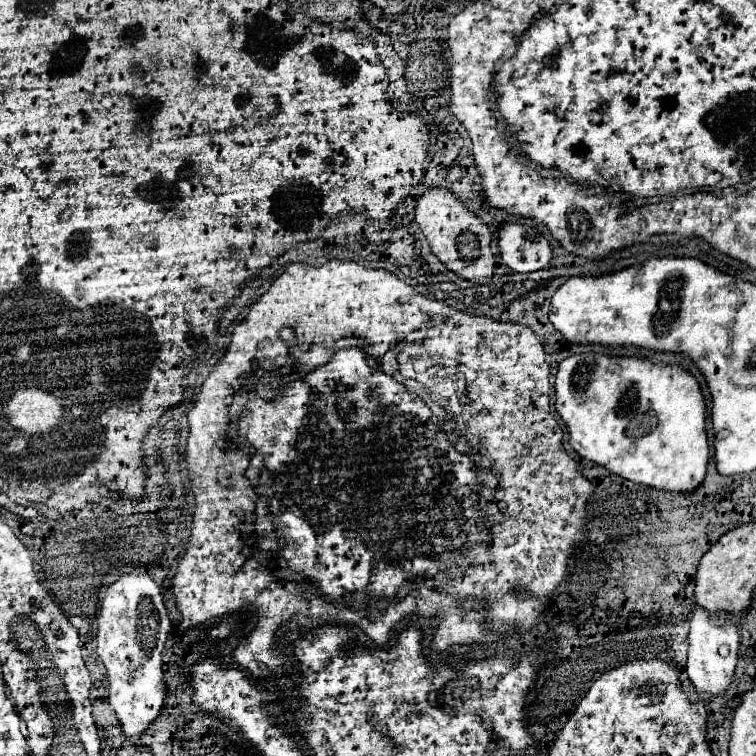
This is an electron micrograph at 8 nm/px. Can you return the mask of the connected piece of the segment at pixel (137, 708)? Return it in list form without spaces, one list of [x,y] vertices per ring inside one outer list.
[[[125,573],[115,583],[107,587],[101,611],[97,615],[97,655],[107,667],[109,679],[109,701],[123,725],[123,733],[131,741],[139,741],[141,733],[149,727],[149,723],[159,715],[165,699],[165,683],[161,669],[161,651],[171,631],[171,619],[163,605],[161,587],[147,573]]]

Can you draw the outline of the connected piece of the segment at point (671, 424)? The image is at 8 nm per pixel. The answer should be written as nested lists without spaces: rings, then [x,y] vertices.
[[[595,351],[569,355],[559,363],[555,377],[555,409],[567,425],[571,447],[619,477],[677,493],[693,491],[705,477],[709,463],[705,399],[697,379],[677,363],[655,363],[637,355],[595,355]]]

